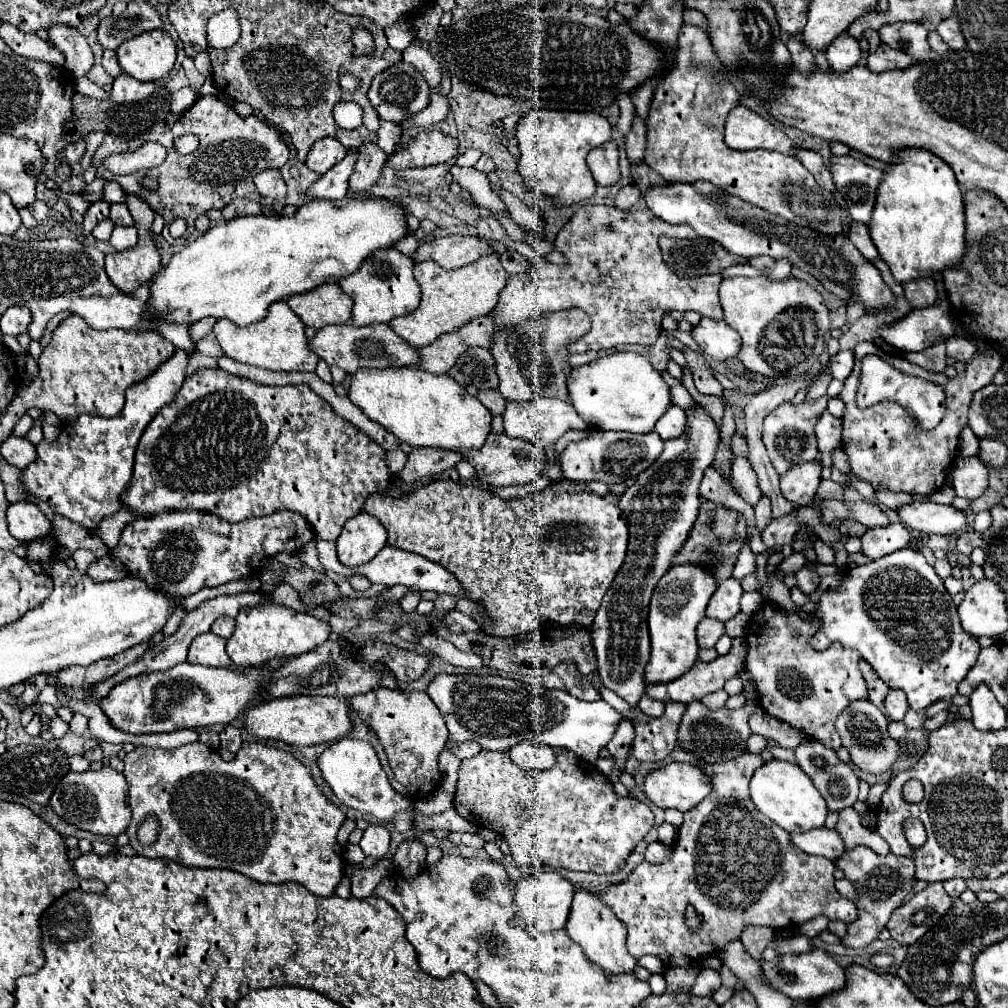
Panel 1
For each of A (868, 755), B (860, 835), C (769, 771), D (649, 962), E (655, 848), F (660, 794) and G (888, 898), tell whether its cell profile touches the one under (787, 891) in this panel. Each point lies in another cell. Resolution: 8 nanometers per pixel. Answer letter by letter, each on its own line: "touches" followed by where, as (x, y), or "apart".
A: apart
B: apart
C: touches (757, 808)
D: touches (655, 957)
E: touches (660, 861)
F: touches (707, 794)
G: touches (856, 912)

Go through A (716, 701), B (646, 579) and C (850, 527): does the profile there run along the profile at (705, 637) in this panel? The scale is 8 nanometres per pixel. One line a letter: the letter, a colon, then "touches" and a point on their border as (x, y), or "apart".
A: apart
B: apart
C: apart

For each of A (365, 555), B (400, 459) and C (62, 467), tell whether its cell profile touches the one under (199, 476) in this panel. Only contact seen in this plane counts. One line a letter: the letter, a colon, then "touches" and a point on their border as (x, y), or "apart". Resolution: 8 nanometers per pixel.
A: touches (345, 522)
B: touches (387, 464)
C: touches (141, 436)

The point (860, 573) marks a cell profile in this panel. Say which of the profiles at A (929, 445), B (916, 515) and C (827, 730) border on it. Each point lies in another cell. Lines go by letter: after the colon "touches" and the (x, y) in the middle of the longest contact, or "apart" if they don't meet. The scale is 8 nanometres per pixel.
A: apart
B: apart
C: touches (846, 647)

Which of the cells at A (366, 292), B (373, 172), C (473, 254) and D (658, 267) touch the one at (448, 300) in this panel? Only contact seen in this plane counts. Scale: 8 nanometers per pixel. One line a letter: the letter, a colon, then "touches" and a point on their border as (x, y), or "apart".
A: touches (420, 296)
B: apart
C: touches (453, 268)
D: touches (471, 318)

